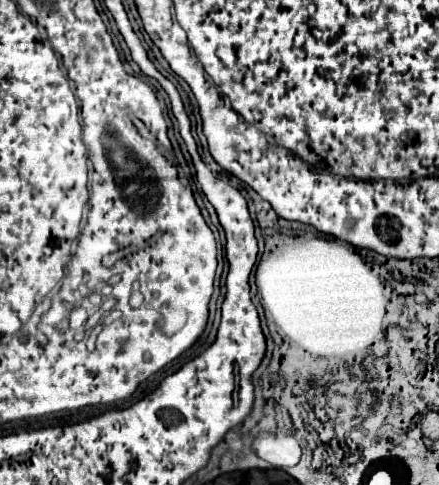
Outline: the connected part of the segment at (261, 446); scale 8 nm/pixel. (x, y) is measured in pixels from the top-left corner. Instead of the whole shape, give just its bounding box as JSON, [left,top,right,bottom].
[253,435,301,469]

